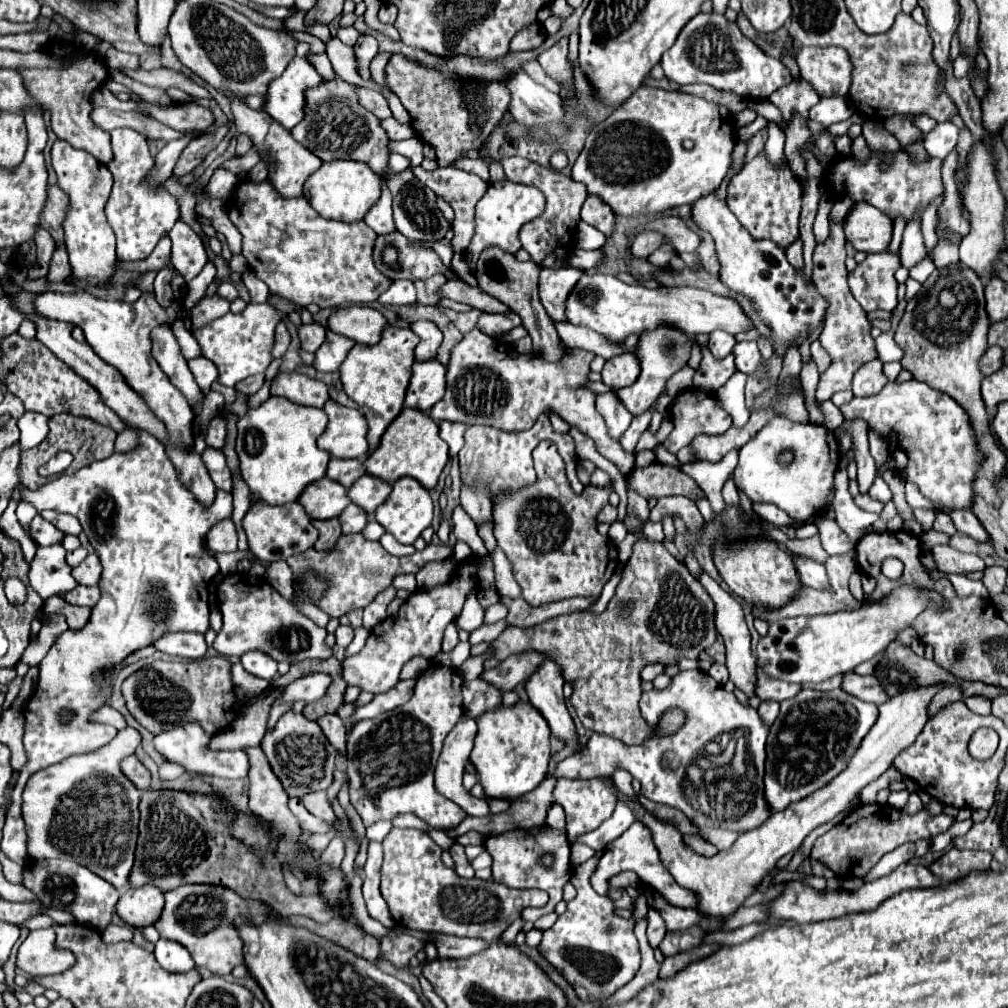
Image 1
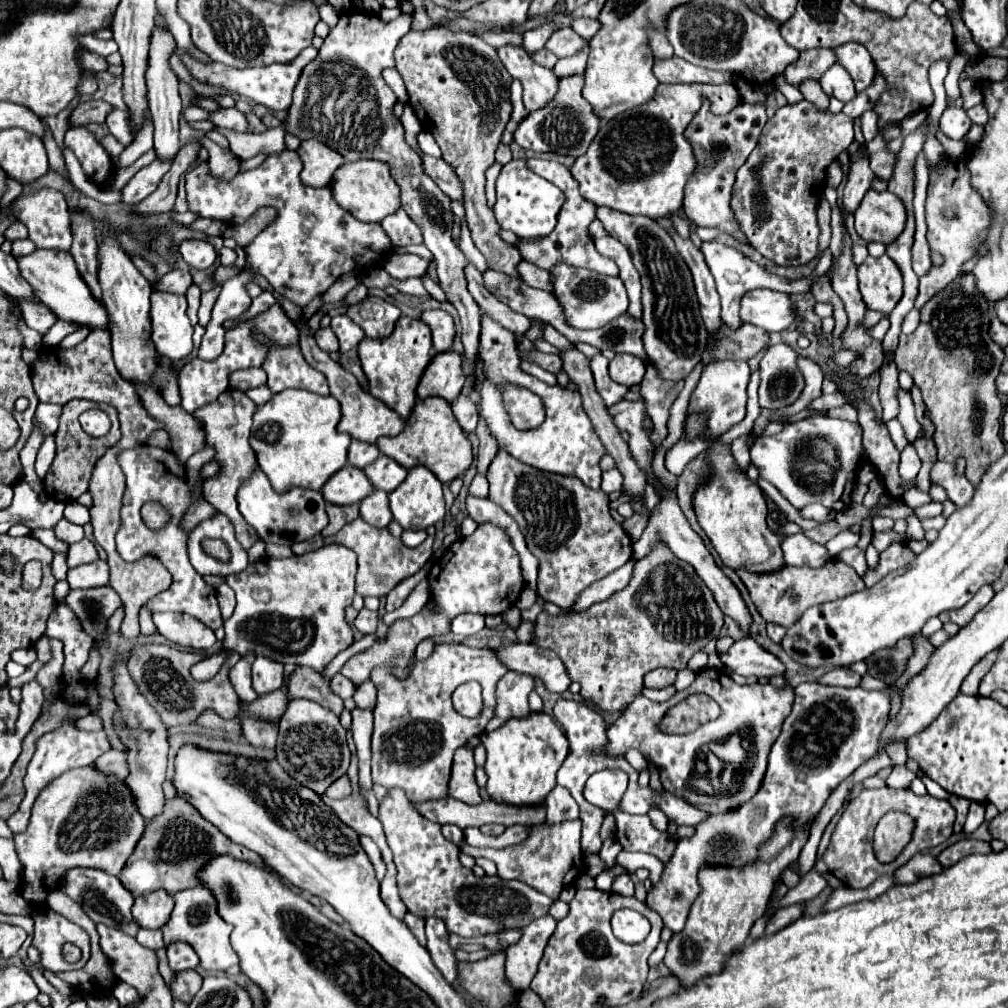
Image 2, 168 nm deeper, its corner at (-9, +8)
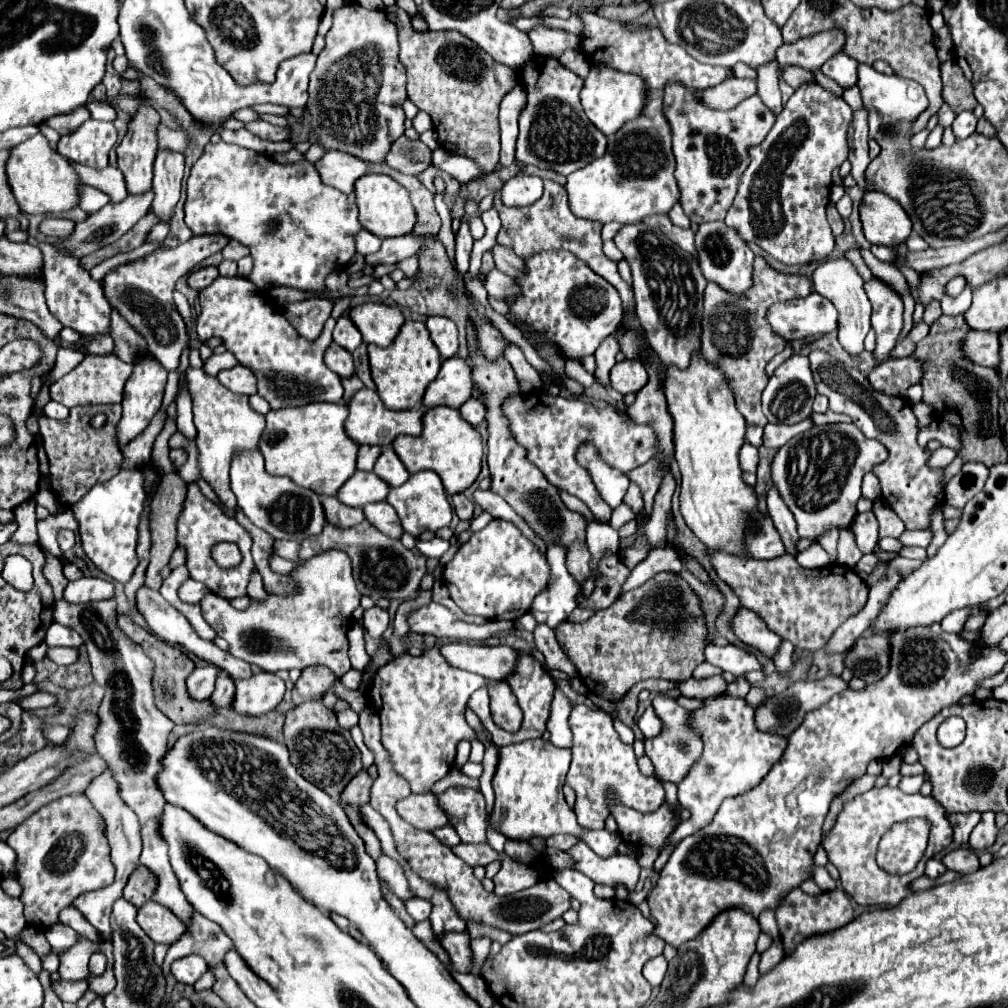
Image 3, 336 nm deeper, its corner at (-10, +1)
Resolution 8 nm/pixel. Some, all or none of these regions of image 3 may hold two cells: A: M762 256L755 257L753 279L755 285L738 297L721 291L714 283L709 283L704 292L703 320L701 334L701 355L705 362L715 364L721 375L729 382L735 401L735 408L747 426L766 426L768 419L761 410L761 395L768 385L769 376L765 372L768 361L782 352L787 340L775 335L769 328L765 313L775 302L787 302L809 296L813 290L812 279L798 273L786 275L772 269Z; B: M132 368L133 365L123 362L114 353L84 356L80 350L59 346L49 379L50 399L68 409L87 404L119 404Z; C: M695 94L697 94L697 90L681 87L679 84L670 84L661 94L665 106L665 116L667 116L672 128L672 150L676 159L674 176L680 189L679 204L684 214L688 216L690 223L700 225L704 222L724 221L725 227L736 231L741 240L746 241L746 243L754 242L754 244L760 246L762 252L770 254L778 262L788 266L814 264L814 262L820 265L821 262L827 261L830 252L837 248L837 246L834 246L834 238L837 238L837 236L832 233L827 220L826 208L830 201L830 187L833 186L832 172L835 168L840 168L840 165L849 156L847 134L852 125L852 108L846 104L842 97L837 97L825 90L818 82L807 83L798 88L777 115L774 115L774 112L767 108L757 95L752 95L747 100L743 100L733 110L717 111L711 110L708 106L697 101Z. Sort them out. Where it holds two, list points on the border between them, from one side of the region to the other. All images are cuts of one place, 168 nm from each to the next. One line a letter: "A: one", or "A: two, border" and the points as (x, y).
A: one
B: two, border (84, 356), (72, 369), (50, 384)
C: two, border (776, 115), (763, 139), (748, 152), (748, 164), (739, 176), (736, 193), (724, 220)

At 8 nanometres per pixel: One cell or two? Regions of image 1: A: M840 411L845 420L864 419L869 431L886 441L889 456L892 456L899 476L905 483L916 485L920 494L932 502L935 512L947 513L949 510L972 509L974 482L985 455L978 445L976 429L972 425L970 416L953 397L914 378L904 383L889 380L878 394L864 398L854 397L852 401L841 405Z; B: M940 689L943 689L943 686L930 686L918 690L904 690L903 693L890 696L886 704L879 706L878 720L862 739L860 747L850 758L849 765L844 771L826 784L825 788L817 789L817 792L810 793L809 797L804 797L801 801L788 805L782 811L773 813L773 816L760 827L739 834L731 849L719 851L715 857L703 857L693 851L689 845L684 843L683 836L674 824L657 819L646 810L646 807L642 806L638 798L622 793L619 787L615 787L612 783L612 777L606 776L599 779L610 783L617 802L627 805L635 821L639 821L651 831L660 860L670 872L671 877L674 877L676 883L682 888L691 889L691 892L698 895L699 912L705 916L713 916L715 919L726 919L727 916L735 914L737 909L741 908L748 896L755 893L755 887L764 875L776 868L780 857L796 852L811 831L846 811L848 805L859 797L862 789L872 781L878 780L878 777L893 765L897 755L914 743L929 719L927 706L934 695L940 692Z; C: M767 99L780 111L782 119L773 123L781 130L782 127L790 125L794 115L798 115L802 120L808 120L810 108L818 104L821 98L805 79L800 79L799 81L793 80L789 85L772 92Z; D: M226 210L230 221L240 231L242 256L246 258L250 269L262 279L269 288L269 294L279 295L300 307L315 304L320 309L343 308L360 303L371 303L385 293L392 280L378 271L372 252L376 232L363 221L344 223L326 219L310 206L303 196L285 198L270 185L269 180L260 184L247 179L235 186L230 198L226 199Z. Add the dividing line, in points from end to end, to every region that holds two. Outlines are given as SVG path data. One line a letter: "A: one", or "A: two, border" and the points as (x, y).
A: one
B: one
C: one
D: one

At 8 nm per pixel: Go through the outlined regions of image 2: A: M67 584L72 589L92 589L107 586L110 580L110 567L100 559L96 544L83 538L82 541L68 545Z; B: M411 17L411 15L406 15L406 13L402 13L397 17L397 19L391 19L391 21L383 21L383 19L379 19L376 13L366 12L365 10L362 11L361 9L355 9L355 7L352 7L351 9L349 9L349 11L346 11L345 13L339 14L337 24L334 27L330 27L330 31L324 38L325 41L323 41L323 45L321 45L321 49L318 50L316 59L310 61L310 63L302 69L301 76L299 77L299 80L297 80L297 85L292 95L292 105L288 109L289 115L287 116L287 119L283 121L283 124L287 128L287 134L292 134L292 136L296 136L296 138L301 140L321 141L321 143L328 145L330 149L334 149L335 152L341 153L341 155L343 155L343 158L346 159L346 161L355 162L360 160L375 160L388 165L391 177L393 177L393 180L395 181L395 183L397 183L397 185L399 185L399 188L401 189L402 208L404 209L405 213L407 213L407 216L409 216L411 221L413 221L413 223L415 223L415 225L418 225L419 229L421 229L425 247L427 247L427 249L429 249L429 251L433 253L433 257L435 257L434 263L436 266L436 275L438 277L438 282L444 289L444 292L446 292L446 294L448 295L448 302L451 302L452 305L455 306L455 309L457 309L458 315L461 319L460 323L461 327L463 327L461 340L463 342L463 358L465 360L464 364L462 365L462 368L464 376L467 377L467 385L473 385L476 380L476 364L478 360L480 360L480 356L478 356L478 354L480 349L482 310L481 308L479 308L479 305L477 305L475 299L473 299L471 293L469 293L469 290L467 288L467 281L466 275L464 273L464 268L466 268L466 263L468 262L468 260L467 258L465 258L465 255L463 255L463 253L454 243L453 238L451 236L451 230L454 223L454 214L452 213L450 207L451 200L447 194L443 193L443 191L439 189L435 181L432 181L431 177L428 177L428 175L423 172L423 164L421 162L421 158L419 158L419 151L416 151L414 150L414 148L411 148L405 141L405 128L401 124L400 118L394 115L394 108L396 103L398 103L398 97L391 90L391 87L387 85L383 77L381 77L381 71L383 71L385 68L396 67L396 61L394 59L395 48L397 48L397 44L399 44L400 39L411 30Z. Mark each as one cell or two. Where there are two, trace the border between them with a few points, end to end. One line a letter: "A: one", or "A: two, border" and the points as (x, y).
A: two, border (99, 559), (97, 558), (69, 568)
B: one

